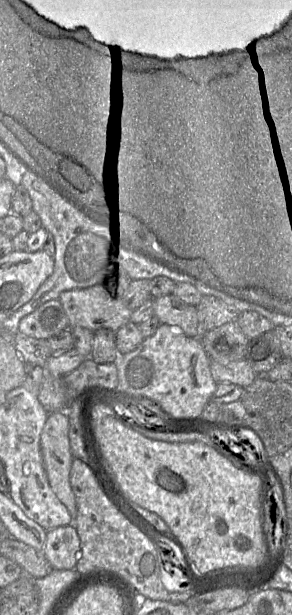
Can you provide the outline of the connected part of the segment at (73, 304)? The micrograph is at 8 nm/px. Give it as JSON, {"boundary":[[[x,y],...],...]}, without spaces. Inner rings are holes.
{"boundary":[[[98,281],[85,288],[63,291],[58,299],[68,317],[69,328],[83,327],[93,333],[100,328],[116,332],[121,326],[130,322],[130,316],[134,311],[128,306],[125,294],[114,291],[104,281]]]}

